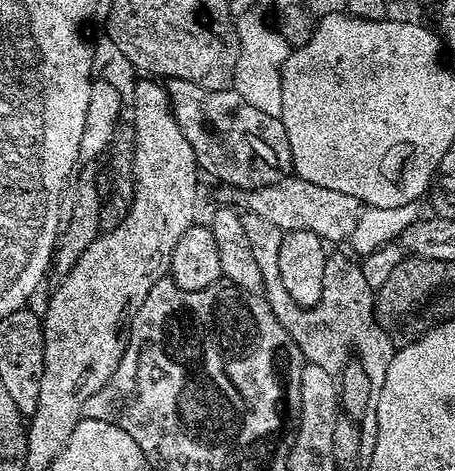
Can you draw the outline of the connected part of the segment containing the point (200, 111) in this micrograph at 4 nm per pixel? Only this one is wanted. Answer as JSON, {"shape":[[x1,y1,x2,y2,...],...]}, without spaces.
{"shape":[[167,80,165,87,171,99,181,134,193,146,196,165,223,184,254,190,288,179,292,175,289,138,280,117,264,114,257,106,249,106,234,90,214,92,184,80]]}

